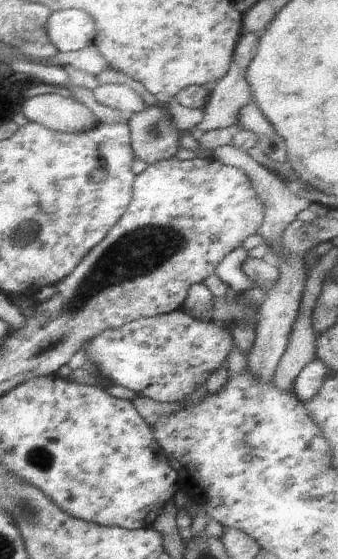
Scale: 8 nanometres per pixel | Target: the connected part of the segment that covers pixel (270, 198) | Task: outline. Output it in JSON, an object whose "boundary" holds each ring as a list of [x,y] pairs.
{"boundary":[[[231,145],[218,147],[212,152],[213,157],[218,159],[222,164],[242,169],[246,173],[246,176],[252,181],[254,190],[264,201],[266,209],[264,220],[260,227],[257,228],[256,234],[261,235],[263,242],[265,245],[268,245],[269,248],[280,245],[280,242],[282,241],[282,233],[285,231],[288,224],[297,219],[299,211],[307,208],[316,209],[316,207],[307,199],[306,195],[298,196],[291,192],[289,188],[287,188],[287,182],[284,181],[283,177],[265,168],[241,148],[236,148]]]}

